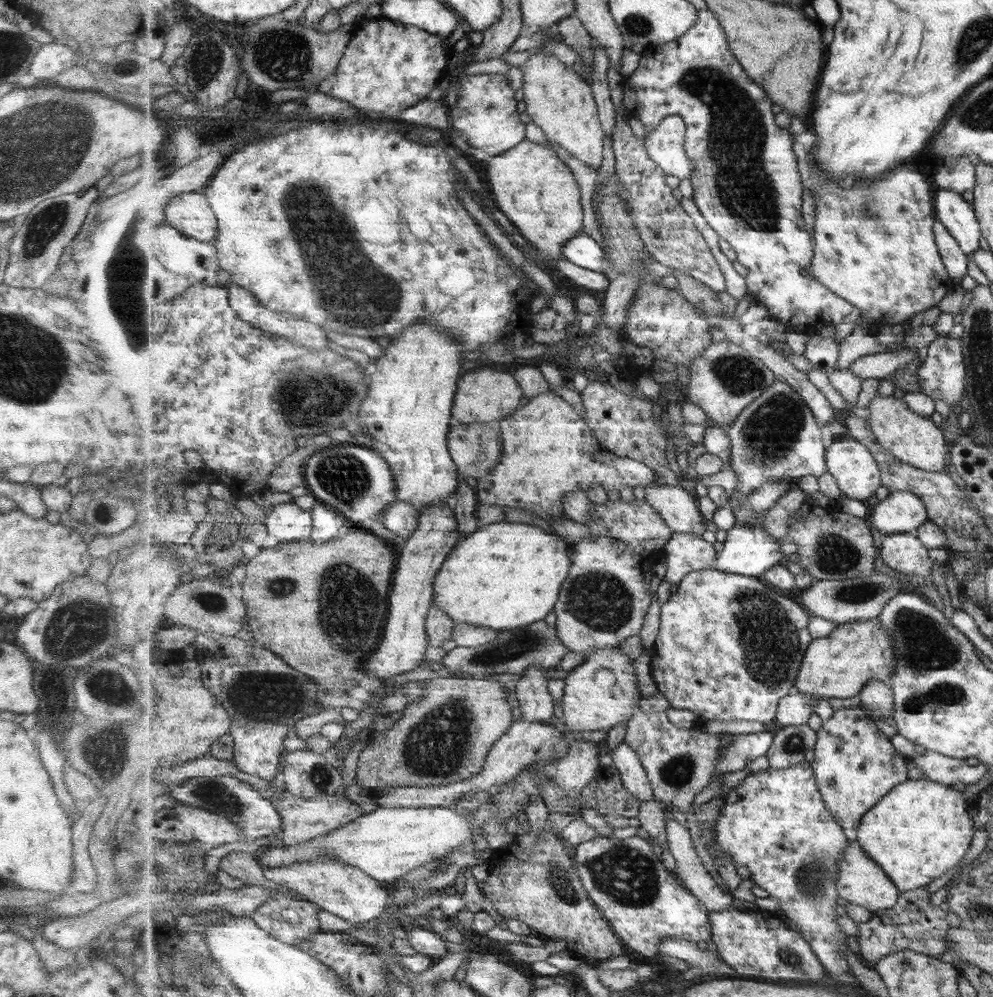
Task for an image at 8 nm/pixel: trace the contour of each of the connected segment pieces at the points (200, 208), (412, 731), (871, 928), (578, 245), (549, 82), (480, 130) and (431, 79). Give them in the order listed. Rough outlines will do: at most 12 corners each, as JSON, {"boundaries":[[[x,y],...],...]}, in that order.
{"boundaries":[[[183,192],[164,208],[166,224],[213,242],[218,218],[203,193]],[[441,677],[359,753],[367,790],[483,770],[507,684]],[[928,886],[859,923],[860,956],[875,968],[905,950],[951,951],[943,906]],[[583,231],[562,253],[579,266],[605,268],[603,246]],[[558,56],[523,67],[525,111],[596,170],[606,132],[592,85]],[[460,75],[452,126],[492,157],[523,143],[515,91]],[[365,18],[317,90],[387,118],[448,73],[453,45]]]}

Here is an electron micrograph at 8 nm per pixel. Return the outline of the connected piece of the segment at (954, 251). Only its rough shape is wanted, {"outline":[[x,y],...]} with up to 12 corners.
{"outline":[[941,221],[936,243],[950,277],[967,274],[970,256]]}

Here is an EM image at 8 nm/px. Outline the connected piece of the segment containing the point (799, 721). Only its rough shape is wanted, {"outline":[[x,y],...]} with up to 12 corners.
{"outline":[[799,691],[780,700],[783,727],[808,724],[819,696]]}

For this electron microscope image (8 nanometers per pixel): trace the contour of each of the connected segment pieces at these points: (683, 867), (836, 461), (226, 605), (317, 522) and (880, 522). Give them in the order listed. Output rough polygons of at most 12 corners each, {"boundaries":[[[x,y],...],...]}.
{"boundaries":[[[666,818],[676,874],[709,912],[733,908],[695,850],[689,828]],[[850,437],[826,452],[842,496],[867,500],[882,486],[873,454]],[[188,576],[164,604],[170,626],[237,636],[248,604]],[[316,502],[309,542],[325,544],[353,526],[344,514]],[[895,491],[868,520],[885,535],[914,534],[929,521],[916,494]]]}

